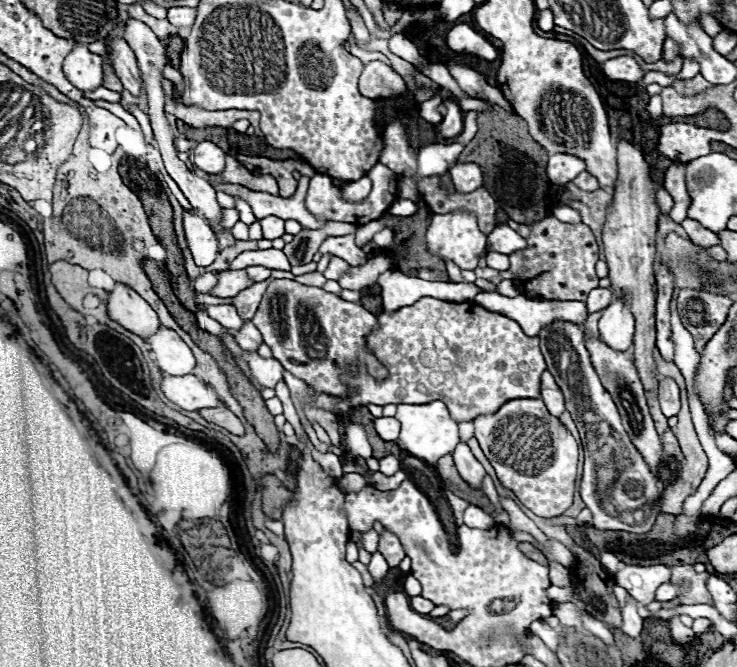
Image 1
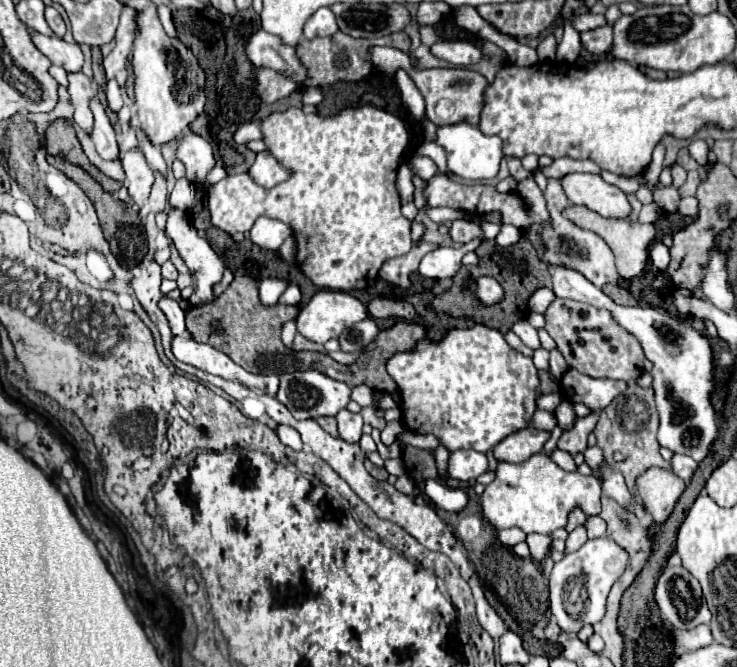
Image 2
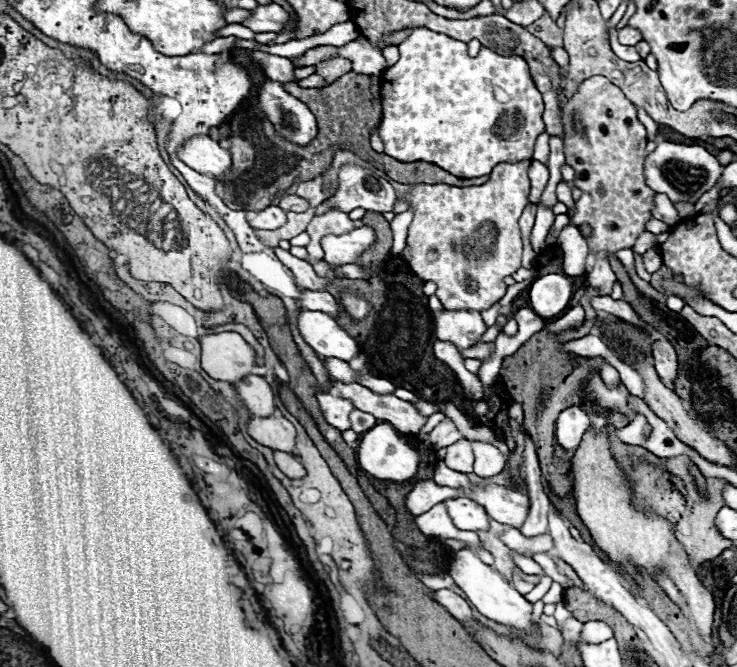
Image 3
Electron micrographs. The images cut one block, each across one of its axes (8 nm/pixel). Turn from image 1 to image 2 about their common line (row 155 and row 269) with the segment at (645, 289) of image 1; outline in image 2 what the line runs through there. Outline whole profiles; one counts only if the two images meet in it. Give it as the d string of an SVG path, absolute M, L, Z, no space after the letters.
M568 206L562 214L564 214L564 218L572 220L576 226L596 232L610 246L610 250L616 256L618 274L622 278L630 280L644 270L646 260L648 260L648 246L656 236L654 224L642 224L642 222L634 222L634 220L628 220L628 218L604 218L604 216L592 212L590 208L584 208L584 206Z

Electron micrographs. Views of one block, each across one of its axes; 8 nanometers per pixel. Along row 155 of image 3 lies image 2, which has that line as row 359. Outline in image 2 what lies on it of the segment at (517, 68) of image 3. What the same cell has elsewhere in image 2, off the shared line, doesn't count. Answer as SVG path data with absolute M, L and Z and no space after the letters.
M486 324L472 328L450 328L440 342L422 338L412 350L396 352L388 358L386 370L400 392L400 410L404 426L414 434L432 434L452 454L456 450L472 448L488 452L502 438L526 428L532 422L538 400L538 368L532 358L508 346L504 334Z

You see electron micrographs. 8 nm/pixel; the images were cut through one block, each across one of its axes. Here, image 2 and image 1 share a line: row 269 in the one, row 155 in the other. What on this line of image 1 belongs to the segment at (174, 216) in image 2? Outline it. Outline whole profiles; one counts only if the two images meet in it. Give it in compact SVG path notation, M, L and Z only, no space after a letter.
M208 140L198 142L196 148L190 148L188 158L190 158L192 166L196 166L208 174L220 174L224 170L224 152Z

